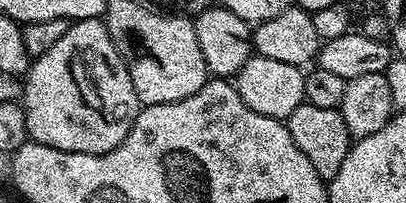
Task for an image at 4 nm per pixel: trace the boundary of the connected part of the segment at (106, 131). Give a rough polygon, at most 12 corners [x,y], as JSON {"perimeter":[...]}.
{"perimeter":[[102,18],[32,58],[34,142],[104,155],[141,110]]}

